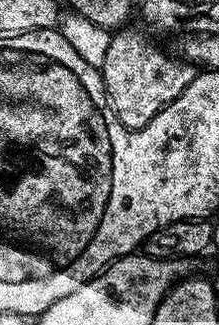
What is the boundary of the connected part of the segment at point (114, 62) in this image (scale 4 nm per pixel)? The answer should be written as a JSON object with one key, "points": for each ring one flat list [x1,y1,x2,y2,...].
{"points":[[121,29,106,42,103,65,99,69,107,93,109,108,129,131,143,129,171,101,191,85,199,71,194,64,164,55,137,31]]}

